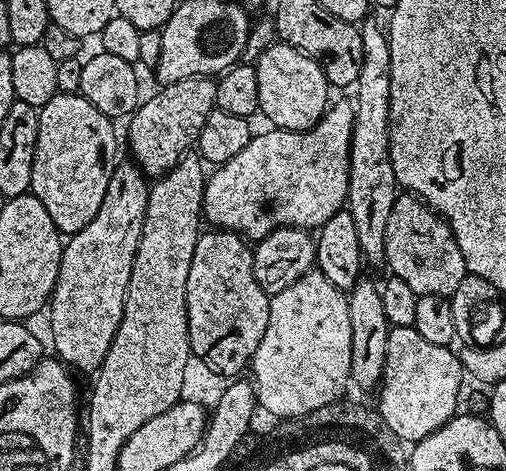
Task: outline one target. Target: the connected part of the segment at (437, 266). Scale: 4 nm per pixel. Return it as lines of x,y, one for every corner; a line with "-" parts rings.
411,193
397,194
394,209
390,209
390,221
386,221
386,253
384,263
387,270
398,276
417,297
421,295
452,296
461,284
468,266
458,249
458,241
450,229
448,220
436,214
423,199

